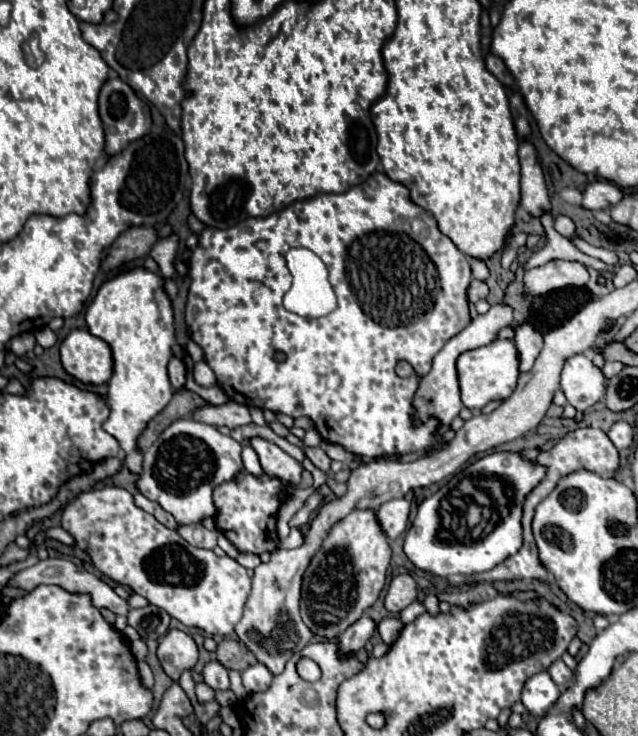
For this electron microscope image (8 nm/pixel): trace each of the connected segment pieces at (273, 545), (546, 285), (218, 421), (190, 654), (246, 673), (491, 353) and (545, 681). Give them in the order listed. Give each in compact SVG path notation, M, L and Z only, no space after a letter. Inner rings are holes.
M242 469L236 479L226 481L214 489L214 507L216 507L216 529L240 551L240 553L272 553L278 549L276 535L276 515L278 509L294 495L294 485L282 483L278 477L270 477L262 473L254 477L246 469Z
M550 261L524 273L524 297L544 297L546 293L556 289L584 287L588 279L588 269L580 263Z
M228 401L224 405L206 403L204 407L196 409L192 415L200 423L208 423L208 425L214 425L214 427L226 425L230 429L236 429L240 425L248 425L252 421L250 413L248 413L248 407L240 405L236 401Z
M172 629L158 645L158 659L172 681L178 681L184 669L192 669L196 665L198 645L188 633Z
M260 661L256 665L252 665L250 669L242 671L242 681L248 693L258 693L258 691L266 691L272 683L272 673L270 669L266 669L266 665L262 665Z
M492 341L490 345L466 351L456 361L458 369L458 385L460 385L460 397L462 405L470 411L478 413L488 401L492 399L506 399L516 389L518 379L518 353L514 341Z
M542 671L526 681L520 701L534 717L542 717L548 713L548 709L554 707L558 697L560 697L560 687L552 681L552 677L546 671Z

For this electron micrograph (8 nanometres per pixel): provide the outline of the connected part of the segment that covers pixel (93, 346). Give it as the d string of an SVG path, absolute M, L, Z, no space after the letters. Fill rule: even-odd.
M76 329L60 345L64 369L82 383L102 385L112 377L112 349L90 331Z

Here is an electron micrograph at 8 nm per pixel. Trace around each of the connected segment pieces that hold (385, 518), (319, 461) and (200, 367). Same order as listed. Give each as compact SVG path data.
M390 499L376 511L382 529L390 539L396 539L398 535L404 533L408 525L408 513L410 513L408 499Z
M304 447L306 457L322 471L330 471L330 457L320 447Z
M204 361L200 363L194 363L194 369L192 369L192 377L194 381L200 385L200 387L211 387L217 383L216 375Z

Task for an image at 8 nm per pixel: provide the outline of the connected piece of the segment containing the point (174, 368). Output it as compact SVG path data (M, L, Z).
M172 359L168 363L168 375L170 375L170 383L174 389L182 389L186 383L186 365L180 359Z

